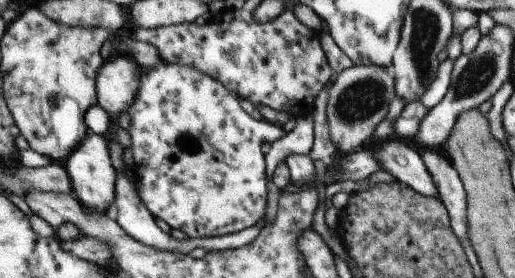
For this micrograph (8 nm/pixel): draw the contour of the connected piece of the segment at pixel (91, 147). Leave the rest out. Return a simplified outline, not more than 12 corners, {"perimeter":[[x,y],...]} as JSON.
{"perimeter":[[90,133],[65,168],[77,199],[108,212],[118,171],[107,138]]}

